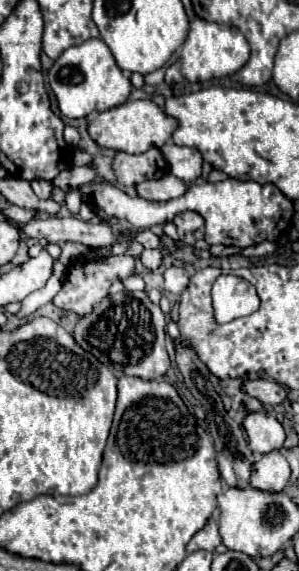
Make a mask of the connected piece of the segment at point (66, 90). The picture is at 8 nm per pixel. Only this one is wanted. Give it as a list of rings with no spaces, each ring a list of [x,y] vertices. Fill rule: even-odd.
[[[101,37],[73,45],[61,53],[61,57],[53,63],[47,79],[57,97],[59,111],[71,119],[81,119],[93,111],[107,111],[117,107],[127,101],[133,89],[131,79],[117,67],[111,49],[105,45],[105,41],[101,41]]]

